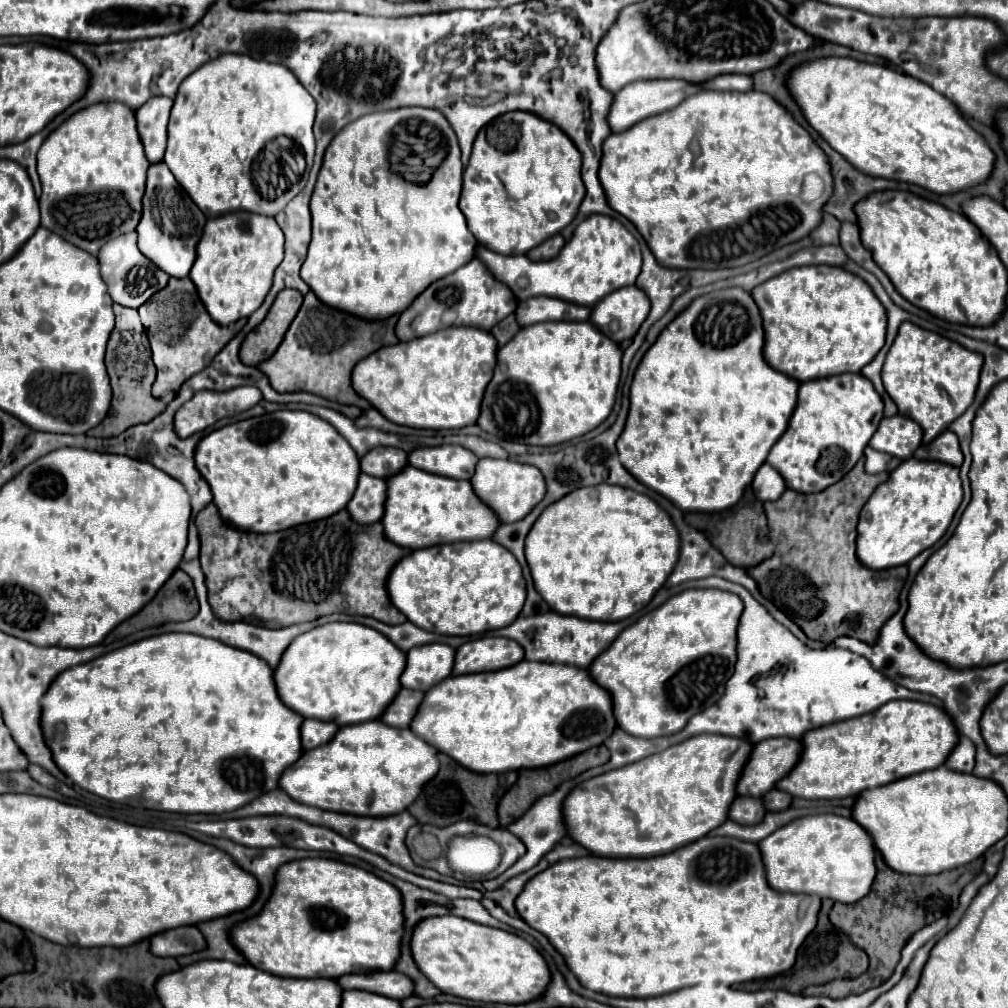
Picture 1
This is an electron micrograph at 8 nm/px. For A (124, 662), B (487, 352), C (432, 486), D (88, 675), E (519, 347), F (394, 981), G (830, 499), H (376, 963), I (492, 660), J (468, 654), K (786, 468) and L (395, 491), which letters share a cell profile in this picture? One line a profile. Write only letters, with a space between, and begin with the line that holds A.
A D
B
C L
E
F
G
H
I J
K

